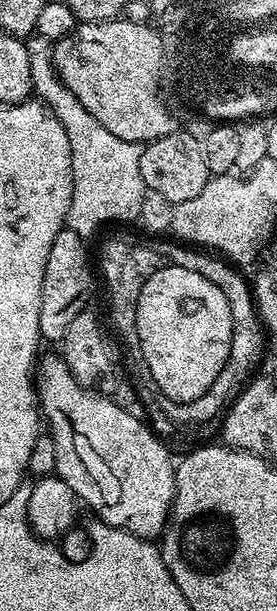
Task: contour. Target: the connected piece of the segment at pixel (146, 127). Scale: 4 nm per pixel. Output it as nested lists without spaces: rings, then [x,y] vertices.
[[[125,18],[91,24],[78,22],[73,30],[67,36],[59,38],[53,47],[55,70],[64,86],[79,99],[84,109],[88,110],[101,126],[106,127],[117,138],[140,144],[164,138],[175,132],[174,116],[166,109],[166,104],[158,93],[158,86],[163,83],[164,78],[158,75],[158,67],[162,65],[158,58],[158,40],[151,36],[148,23],[137,24]]]

